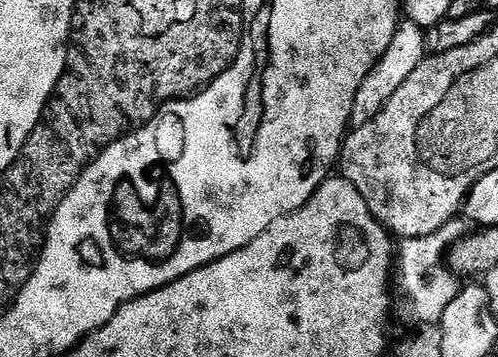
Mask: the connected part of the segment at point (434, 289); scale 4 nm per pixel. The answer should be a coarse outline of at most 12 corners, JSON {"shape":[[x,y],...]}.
{"shape":[[456,219],[400,240],[395,283],[416,324],[439,323],[460,280],[441,258],[468,232]]}

